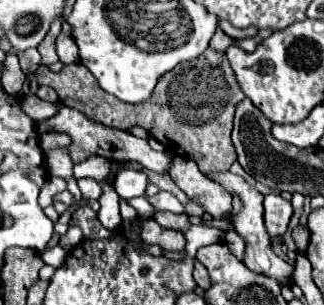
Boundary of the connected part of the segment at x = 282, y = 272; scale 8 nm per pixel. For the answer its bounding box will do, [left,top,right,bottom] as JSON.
[206,172,294,280]

